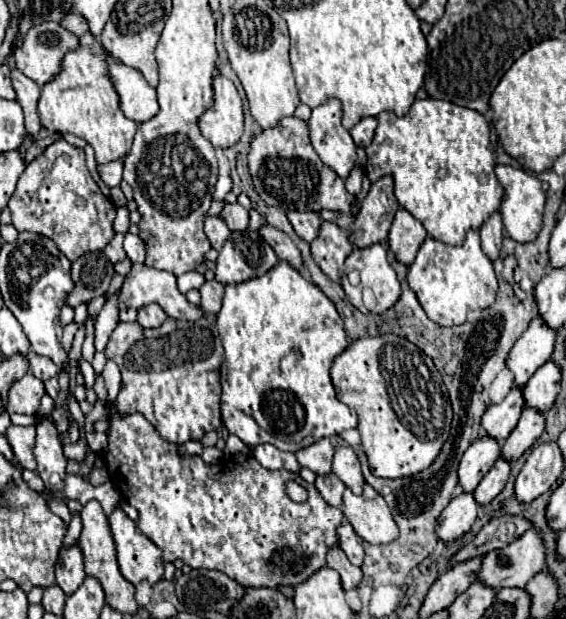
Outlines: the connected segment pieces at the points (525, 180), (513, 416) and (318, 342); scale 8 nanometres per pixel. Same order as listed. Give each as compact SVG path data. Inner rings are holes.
M495 166L495 174L505 188L505 198L501 204L501 216L507 234L517 240L517 242L531 242L537 238L537 234L543 228L543 210L545 210L545 190L541 180L535 174L525 172L523 168L513 168L513 166Z
M523 386L511 388L511 392L503 398L503 402L491 404L483 414L483 420L481 420L483 430L487 434L493 434L493 438L497 438L499 442L507 440L507 436L513 432L513 428L519 422L523 406L525 406Z
M279 262L269 274L227 286L223 308L217 312L217 328L223 340L225 360L221 365L221 416L225 428L247 446L275 444L295 452L307 438L315 442L357 426L357 414L337 400L331 384L331 364L349 346L343 320L335 304L287 262Z

